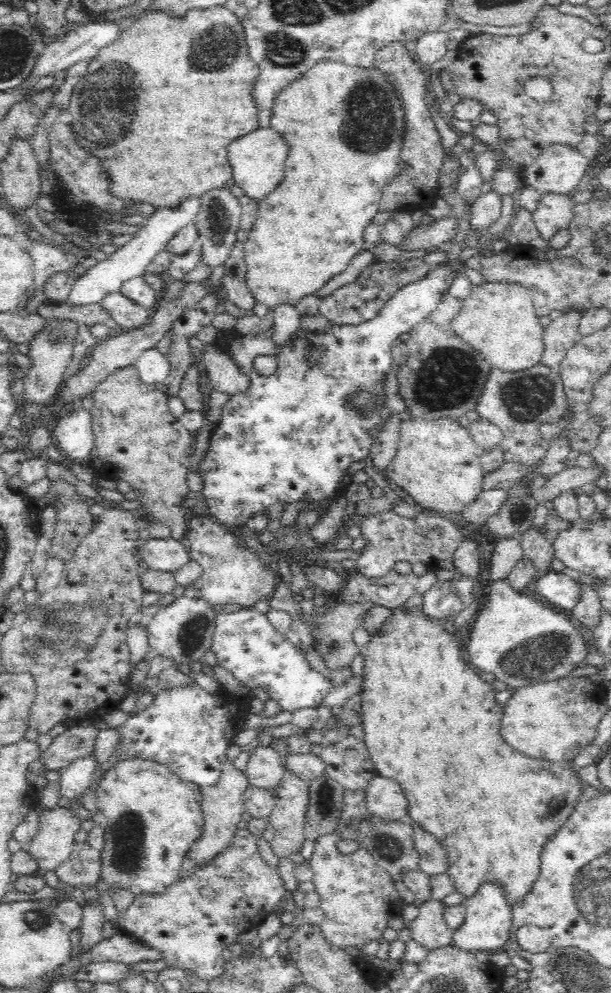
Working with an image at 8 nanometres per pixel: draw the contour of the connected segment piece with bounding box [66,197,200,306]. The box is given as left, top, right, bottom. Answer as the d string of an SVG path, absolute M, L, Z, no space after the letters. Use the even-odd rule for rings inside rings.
M198 197L186 199L180 206L174 208L162 207L149 218L147 224L134 235L134 238L121 246L120 250L112 254L106 260L98 261L95 266L88 268L84 276L79 276L75 280L68 304L72 306L86 306L86 304L100 303L101 300L112 292L119 292L122 284L128 280L134 280L144 276L148 264L152 262L160 252L165 250L168 242L180 232L184 226L195 222L195 217L199 212L200 202Z

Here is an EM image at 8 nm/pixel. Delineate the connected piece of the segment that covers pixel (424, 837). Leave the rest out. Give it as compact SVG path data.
M411 820L409 822L414 826L414 833L416 833L414 842L418 851L418 868L430 876L446 873L446 849L432 834L414 825Z

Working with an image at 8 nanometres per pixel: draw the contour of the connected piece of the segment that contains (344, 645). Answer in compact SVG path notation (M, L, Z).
M343 602L328 609L323 615L302 612L302 615L311 615L311 620L319 624L315 637L319 642L319 653L329 668L342 668L352 664L354 656L360 653L352 634L356 628L364 625L364 618L378 605L375 602Z

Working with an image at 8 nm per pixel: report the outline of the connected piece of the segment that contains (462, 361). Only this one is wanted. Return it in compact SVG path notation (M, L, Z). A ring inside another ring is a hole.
M446 292L432 314L409 332L410 340L407 344L410 356L407 364L400 366L396 375L399 394L411 417L436 420L445 416L458 420L476 408L476 402L490 374L490 364L451 329L450 322L461 306L459 298Z

